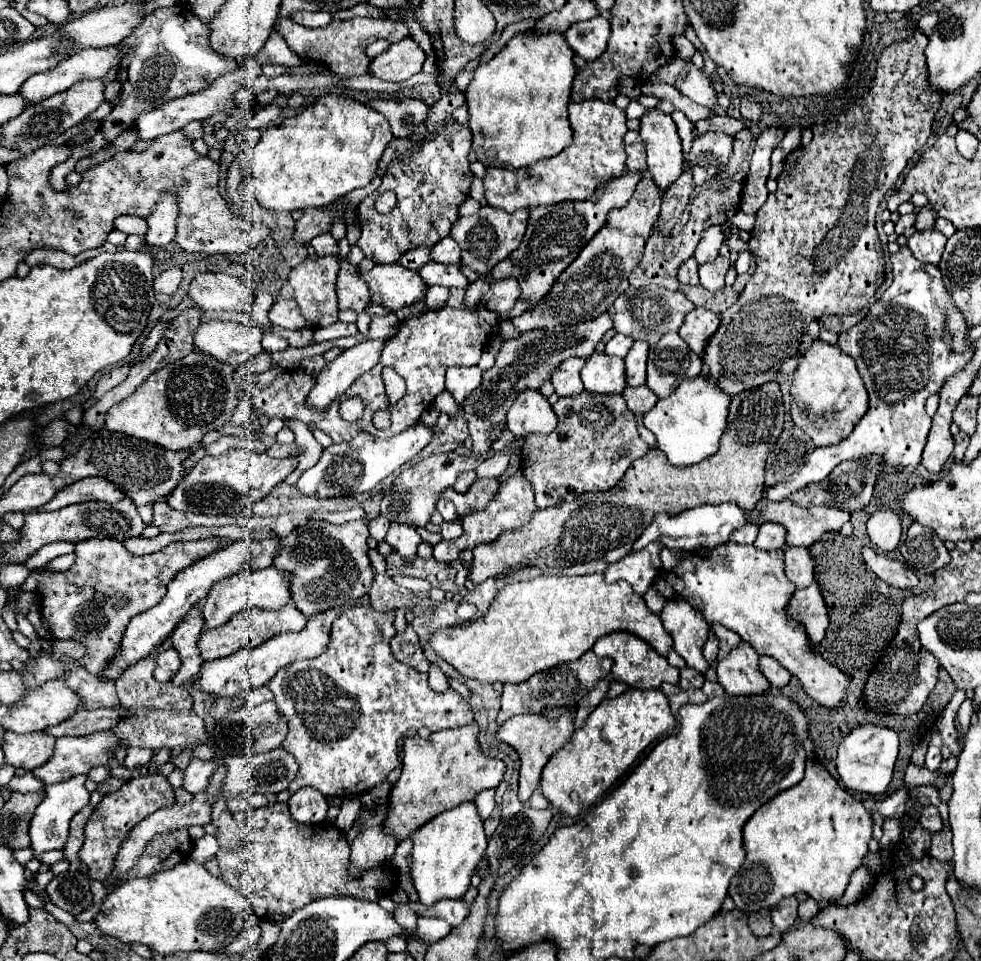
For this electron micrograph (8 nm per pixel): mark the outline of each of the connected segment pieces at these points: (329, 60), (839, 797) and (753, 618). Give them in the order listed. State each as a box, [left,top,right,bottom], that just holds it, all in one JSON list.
[[274,16,409,78],[730,760,872,912],[652,542,848,710]]

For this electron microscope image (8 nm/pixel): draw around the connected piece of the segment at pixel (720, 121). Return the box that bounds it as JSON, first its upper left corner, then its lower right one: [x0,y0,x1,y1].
[694,116,746,136]

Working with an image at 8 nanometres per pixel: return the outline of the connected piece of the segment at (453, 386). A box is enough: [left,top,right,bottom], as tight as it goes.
[446,366,482,404]

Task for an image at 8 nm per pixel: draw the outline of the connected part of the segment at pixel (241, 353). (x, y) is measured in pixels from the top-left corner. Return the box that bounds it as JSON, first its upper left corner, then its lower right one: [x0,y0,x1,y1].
[194,322,264,368]

